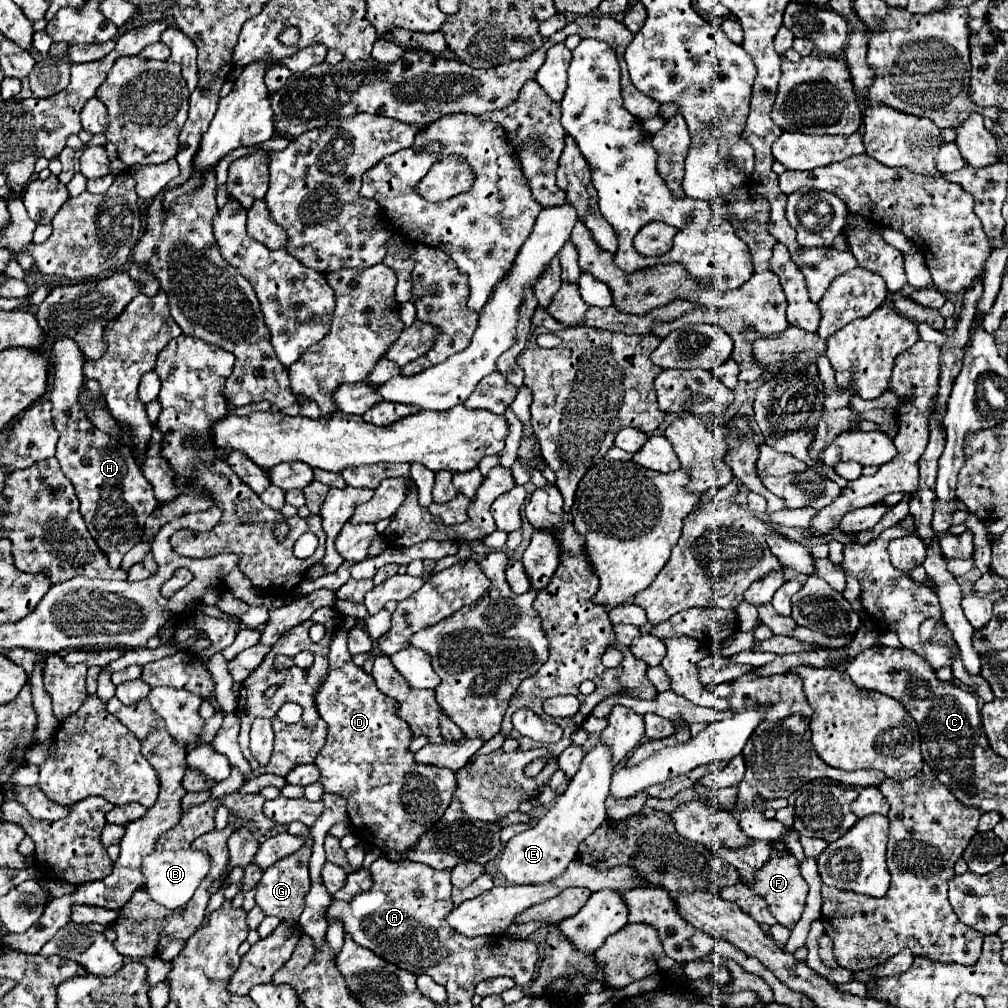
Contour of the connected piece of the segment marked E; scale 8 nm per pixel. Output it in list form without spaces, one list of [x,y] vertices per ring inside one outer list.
[[[600,741],[584,755],[580,771],[572,777],[568,789],[556,799],[556,803],[548,809],[544,817],[538,819],[534,827],[524,833],[514,835],[498,861],[500,873],[512,885],[526,885],[526,883],[548,883],[562,875],[572,859],[576,859],[576,851],[582,839],[586,839],[602,821],[606,819],[604,801],[610,795],[610,777],[612,777],[612,751],[610,747]]]

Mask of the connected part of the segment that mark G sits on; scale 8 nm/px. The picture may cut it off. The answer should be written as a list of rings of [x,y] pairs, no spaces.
[[[302,847],[300,851],[280,859],[280,863],[274,863],[268,867],[256,887],[256,903],[262,907],[266,915],[274,915],[280,921],[296,923],[302,909],[304,909],[304,897],[310,889],[310,877],[308,877],[308,859],[310,859],[310,849]]]

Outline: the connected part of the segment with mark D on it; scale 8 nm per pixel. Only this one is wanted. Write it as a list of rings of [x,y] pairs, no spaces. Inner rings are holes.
[[[338,629],[334,633],[328,655],[332,667],[328,667],[328,679],[320,685],[314,699],[320,717],[328,723],[326,745],[322,747],[314,763],[320,769],[320,783],[324,785],[324,791],[342,795],[348,801],[350,825],[352,831],[362,839],[362,843],[378,847],[382,855],[390,861],[402,861],[404,855],[412,851],[412,847],[416,847],[416,839],[420,839],[420,835],[424,835],[424,831],[428,831],[432,823],[438,823],[438,819],[448,809],[456,787],[454,773],[446,767],[424,767],[422,763],[416,763],[414,753],[410,751],[414,735],[408,723],[398,717],[396,699],[380,693],[372,675],[354,665],[346,639],[348,631]]]

